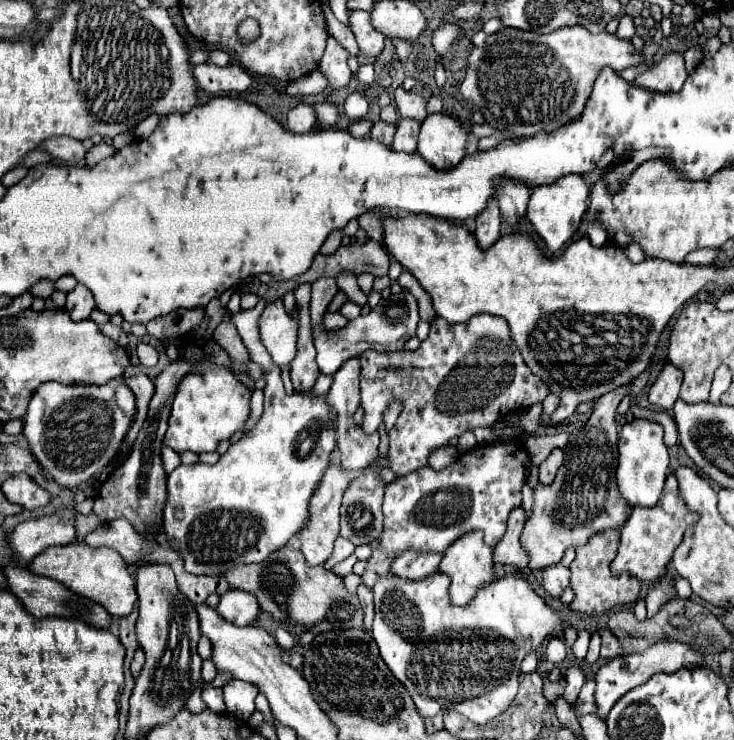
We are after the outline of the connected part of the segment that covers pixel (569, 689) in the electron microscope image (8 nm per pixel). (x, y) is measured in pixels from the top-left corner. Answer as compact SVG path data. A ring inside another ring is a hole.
M570 668L570 670L568 670L568 674L566 674L568 686L566 686L566 692L564 692L564 700L566 700L570 706L576 704L576 698L578 698L578 692L580 692L584 680L586 680L586 678L584 678L584 674L582 674L578 668Z

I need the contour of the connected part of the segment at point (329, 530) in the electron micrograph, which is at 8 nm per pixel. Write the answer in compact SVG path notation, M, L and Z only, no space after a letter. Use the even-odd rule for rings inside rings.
M330 464L326 474L320 480L318 490L314 492L312 500L310 500L310 522L308 526L298 534L300 542L302 542L302 552L306 556L306 562L310 566L314 564L324 564L334 550L334 540L338 538L338 530L340 530L340 502L342 502L342 494L346 490L346 486L352 482L354 474L346 472L340 464Z

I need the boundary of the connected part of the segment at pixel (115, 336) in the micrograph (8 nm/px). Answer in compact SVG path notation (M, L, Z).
M104 324L104 326L100 326L100 330L102 330L102 334L106 334L108 338L112 338L112 340L116 340L118 344L122 344L122 346L128 346L126 342L126 334L122 332L122 328L120 326L114 326L114 324Z

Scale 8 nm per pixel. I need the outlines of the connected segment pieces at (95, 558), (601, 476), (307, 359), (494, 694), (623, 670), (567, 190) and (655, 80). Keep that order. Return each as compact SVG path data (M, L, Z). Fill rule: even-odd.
M86 542L52 546L32 560L30 570L34 574L50 576L68 586L72 592L94 600L96 604L102 604L112 616L128 616L138 600L134 576L130 574L122 556L112 548L92 548Z
M632 382L596 400L588 422L570 434L570 442L564 448L566 460L550 486L540 484L536 478L536 468L530 468L528 484L534 488L534 514L530 520L526 520L522 544L530 554L532 570L542 570L546 564L560 562L566 548L582 546L592 534L606 528L620 528L626 522L630 504L618 496L614 472L618 466L616 408L630 388Z
M300 312L298 314L298 342L296 342L296 356L290 362L290 378L296 392L310 392L316 384L320 372L318 364L314 360L314 342L312 342L312 328L310 328L310 314Z
M440 570L426 576L426 580L402 580L392 572L380 576L372 588L376 610L372 638L376 640L386 666L410 692L420 716L428 718L440 710L456 710L476 724L486 724L512 704L518 690L522 660L540 648L552 632L562 632L568 622L562 622L530 584L516 576L500 576L492 580L492 584L480 588L474 600L466 606L450 604L448 586L450 578Z
M664 640L650 644L644 652L634 652L626 654L620 658L612 658L608 664L604 664L598 674L596 674L596 706L598 706L598 716L606 718L610 708L632 688L648 682L654 674L658 672L676 672L678 668L700 668L704 666L704 654L698 652L694 646L684 644L684 642L674 642L674 640Z
M562 176L562 180L556 180L554 184L540 184L532 190L526 216L530 218L534 230L542 236L550 252L558 252L560 248L564 248L564 244L568 244L570 238L578 232L582 216L588 210L588 196L590 190L582 176Z
M670 52L660 62L656 62L650 70L638 74L634 78L634 84L646 90L654 90L654 92L678 92L686 76L688 74L684 70L682 54Z

